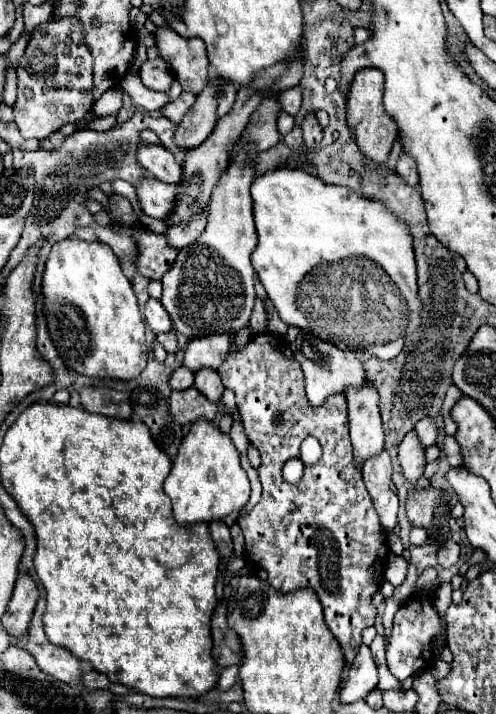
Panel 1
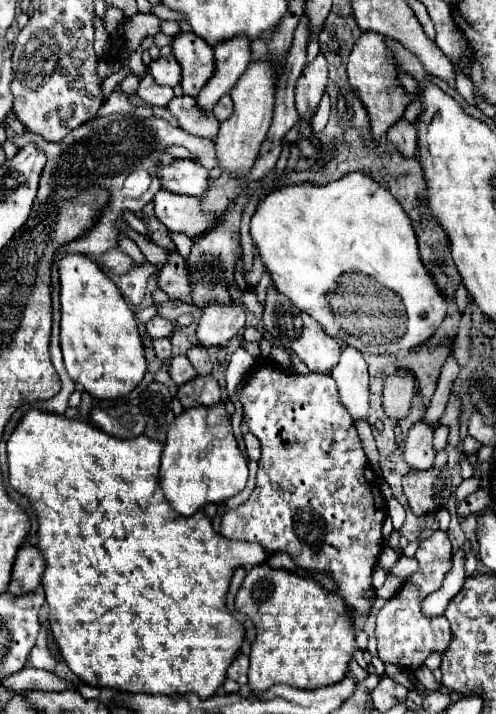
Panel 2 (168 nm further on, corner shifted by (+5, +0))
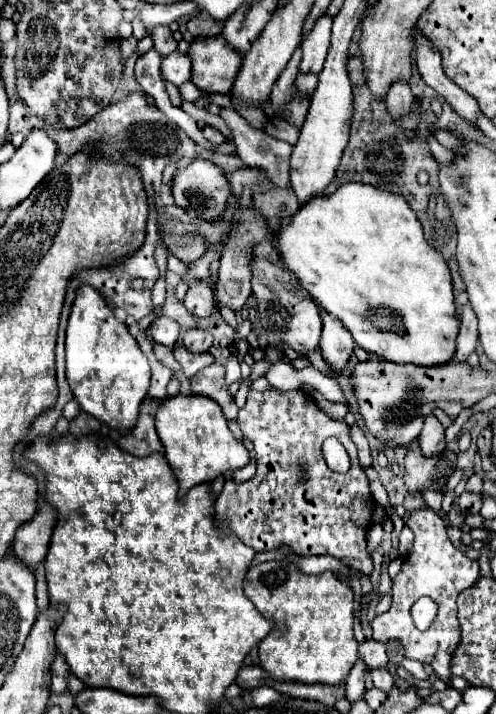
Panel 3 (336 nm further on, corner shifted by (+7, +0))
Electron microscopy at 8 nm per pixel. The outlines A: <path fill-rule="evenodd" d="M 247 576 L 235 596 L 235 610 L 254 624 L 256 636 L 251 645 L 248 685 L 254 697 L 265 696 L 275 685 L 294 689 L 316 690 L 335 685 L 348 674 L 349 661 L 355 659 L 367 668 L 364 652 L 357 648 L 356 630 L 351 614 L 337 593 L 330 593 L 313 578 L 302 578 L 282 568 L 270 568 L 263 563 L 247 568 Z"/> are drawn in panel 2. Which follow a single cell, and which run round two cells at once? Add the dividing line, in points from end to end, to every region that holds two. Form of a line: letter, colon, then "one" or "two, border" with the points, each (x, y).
A: one

